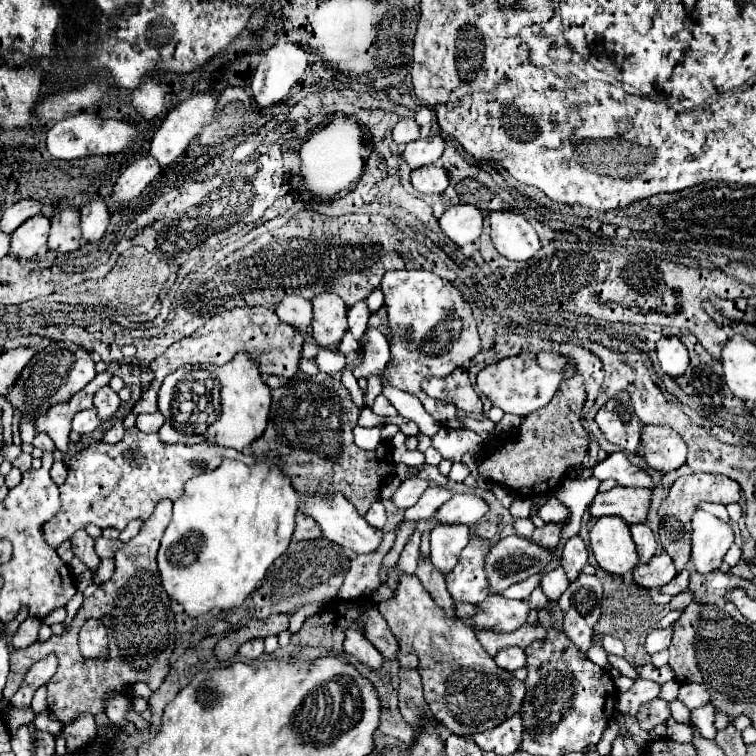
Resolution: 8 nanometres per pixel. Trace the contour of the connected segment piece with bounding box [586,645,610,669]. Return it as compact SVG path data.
M593 645L586 655L590 661L597 664L599 667L603 669L609 668L610 665L608 662L607 653L603 649Z

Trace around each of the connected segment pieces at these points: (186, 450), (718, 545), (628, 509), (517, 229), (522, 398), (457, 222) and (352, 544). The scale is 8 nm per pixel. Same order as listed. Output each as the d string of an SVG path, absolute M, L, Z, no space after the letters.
M131 427L125 431L125 437L111 445L105 441L95 441L89 447L85 447L83 451L77 453L77 457L71 457L67 463L67 479L65 483L59 487L61 491L61 509L57 511L57 515L47 521L43 525L43 535L47 539L47 543L51 543L51 547L59 549L59 545L63 541L67 541L77 529L83 529L87 523L95 523L97 527L105 529L105 527L115 527L115 529L125 529L125 525L131 519L143 519L147 521L153 515L155 505L159 503L159 499L167 497L171 501L175 501L177 497L181 497L183 493L183 485L193 477L199 475L203 471L213 471L215 467L219 467L223 463L223 459L241 459L245 457L243 453L237 453L231 449L231 455L227 449L215 445L215 443L203 443L203 445L167 445L159 439L159 433L141 433L137 427Z
M697 511L693 515L691 533L691 563L699 573L715 571L723 563L727 549L733 543L733 529L707 511Z
M615 487L607 493L597 493L589 511L593 517L621 515L629 525L643 523L651 505L651 495L653 495L651 489Z
M495 211L489 215L491 239L495 249L513 261L527 261L541 249L539 237L529 221L513 211Z
M521 353L521 355L507 357L499 363L493 363L493 365L487 365L485 369L481 369L477 373L477 387L491 399L491 403L495 407L503 409L505 413L515 413L515 415L527 417L529 413L545 407L551 401L561 379L575 375L575 371L577 371L575 359L567 357L567 365L569 367L565 371L547 371L547 369L539 367L535 353Z
M457 203L447 207L439 219L439 225L453 243L463 247L479 239L483 229L483 213L473 203Z
M301 495L299 505L305 515L311 515L319 523L323 535L329 541L333 541L345 549L351 549L353 553L373 553L379 549L379 543L383 539L383 531L371 527L343 495L333 495L331 499L325 499L319 495Z

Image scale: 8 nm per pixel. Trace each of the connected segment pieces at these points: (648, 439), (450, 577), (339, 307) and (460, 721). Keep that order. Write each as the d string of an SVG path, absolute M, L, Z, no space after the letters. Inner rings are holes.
M645 425L641 431L641 451L649 467L663 473L679 469L687 457L683 437L667 425Z
M471 537L469 545L463 549L459 557L459 563L445 575L447 591L455 601L481 603L489 595L485 557L491 547L493 547L491 541Z
M331 291L319 293L313 303L313 337L319 347L335 349L347 331L347 305Z
M415 575L401 577L395 597L383 601L379 605L379 613L389 623L389 629L399 643L399 653L415 653L419 657L417 671L423 679L427 705L435 719L451 733L471 739L473 733L495 727L503 719L521 711L525 683L515 677L511 683L501 683L503 671L495 665L491 655L483 651L473 629L461 619L447 619ZM487 697L493 697L493 703L485 701Z

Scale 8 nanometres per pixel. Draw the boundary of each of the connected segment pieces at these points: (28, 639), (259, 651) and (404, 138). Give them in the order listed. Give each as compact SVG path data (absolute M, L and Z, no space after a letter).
M27 617L17 633L13 635L13 649L25 649L27 645L35 643L37 641L37 633L39 633L39 627L41 627L41 621L35 619L35 617Z
M253 639L253 641L247 641L239 647L239 655L243 655L245 659L259 659L263 655L263 639Z
M413 117L409 119L401 119L395 127L393 127L393 141L399 145L405 145L409 141L419 139L419 125L415 123Z

